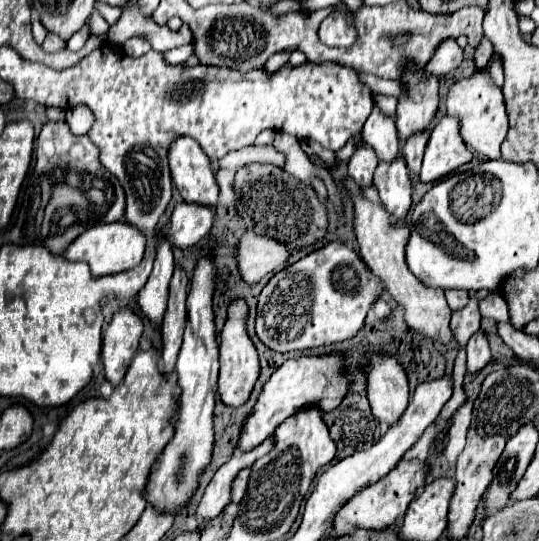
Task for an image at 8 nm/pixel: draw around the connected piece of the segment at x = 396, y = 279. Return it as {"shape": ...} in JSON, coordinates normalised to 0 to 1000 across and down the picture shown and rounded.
{"shape":[[[644,331],[644,346],[655,357],[655,379],[659,379],[655,412],[659,412],[659,434],[662,434],[666,457],[670,457],[673,482],[711,519],[722,545],[751,571],[751,593],[766,612],[774,612],[788,623],[800,623],[803,630],[814,630],[822,638],[837,634],[844,623],[833,604],[837,575],[826,556],[826,542],[818,542],[818,534],[800,534],[800,530],[781,527],[774,519],[774,512],[766,512],[766,505],[759,505],[759,490],[751,482],[751,453],[759,449],[759,420],[737,416],[737,409],[722,394],[714,394],[714,386],[707,379],[681,372],[666,357],[666,346],[655,338],[655,331]]]}

